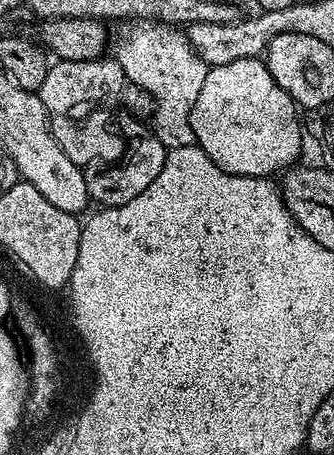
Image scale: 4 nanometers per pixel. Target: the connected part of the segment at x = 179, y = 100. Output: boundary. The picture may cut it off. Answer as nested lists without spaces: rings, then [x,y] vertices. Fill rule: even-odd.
[[[130,20],[123,26],[126,27],[118,38],[116,57],[120,68],[124,68],[127,83],[144,88],[144,92],[148,92],[154,98],[153,137],[158,138],[167,150],[195,145],[190,117],[192,104],[196,104],[196,96],[200,96],[200,88],[204,85],[204,76],[208,69],[206,62],[200,60],[198,53],[190,47],[189,37],[179,27],[153,20]]]

